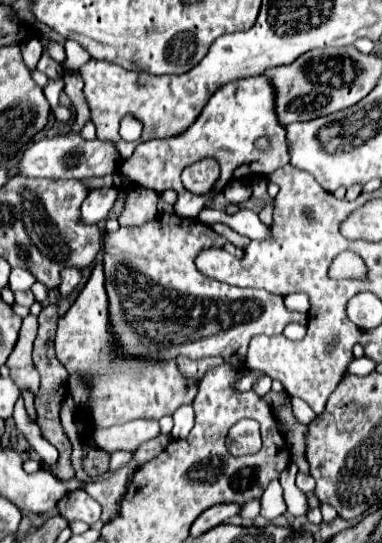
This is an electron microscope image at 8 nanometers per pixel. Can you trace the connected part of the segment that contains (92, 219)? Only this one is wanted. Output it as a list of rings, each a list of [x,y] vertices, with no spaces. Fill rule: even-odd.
[[[117,186],[91,190],[89,196],[85,198],[83,206],[81,206],[81,214],[83,214],[85,224],[99,224],[101,220],[105,220],[109,216],[111,208],[115,206],[117,196],[119,196]]]

